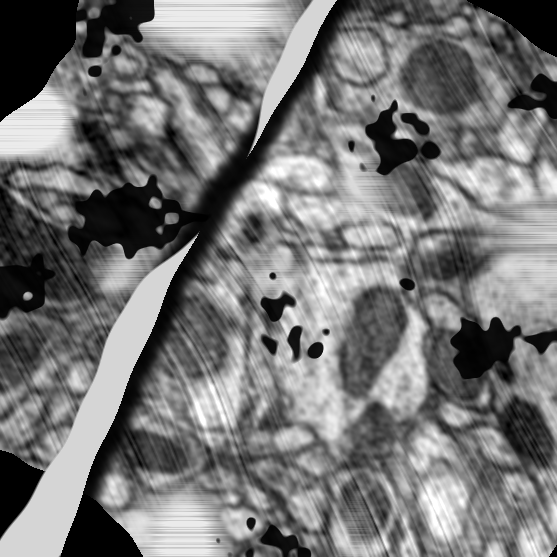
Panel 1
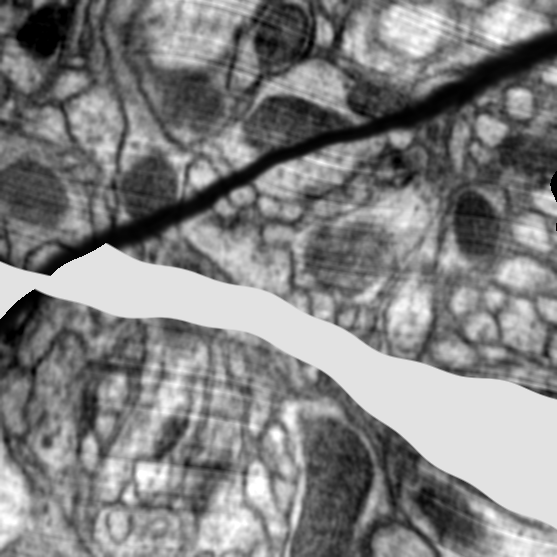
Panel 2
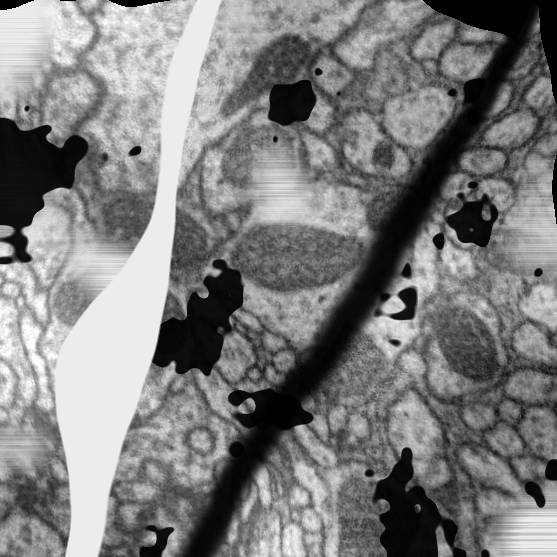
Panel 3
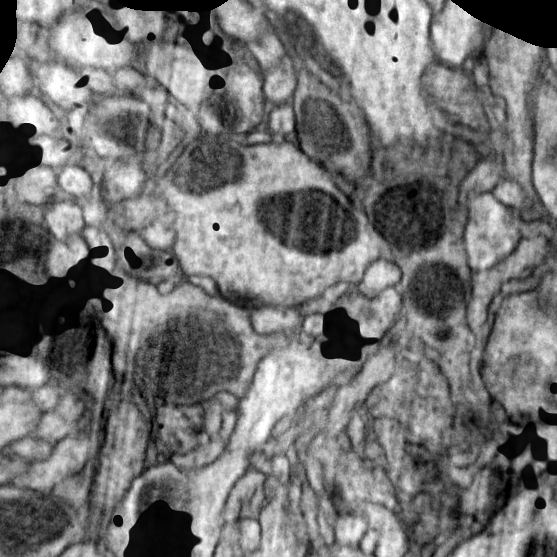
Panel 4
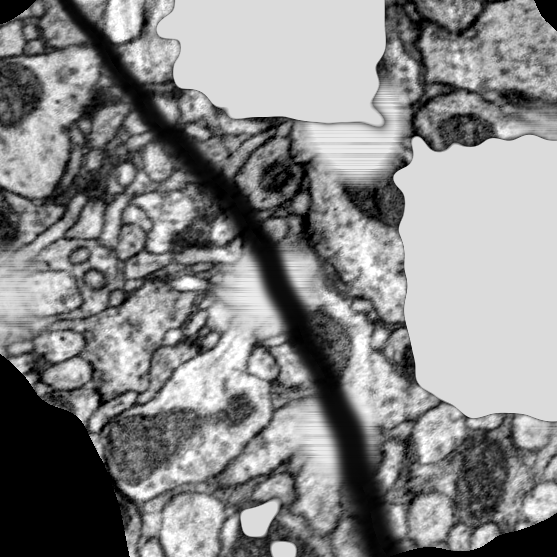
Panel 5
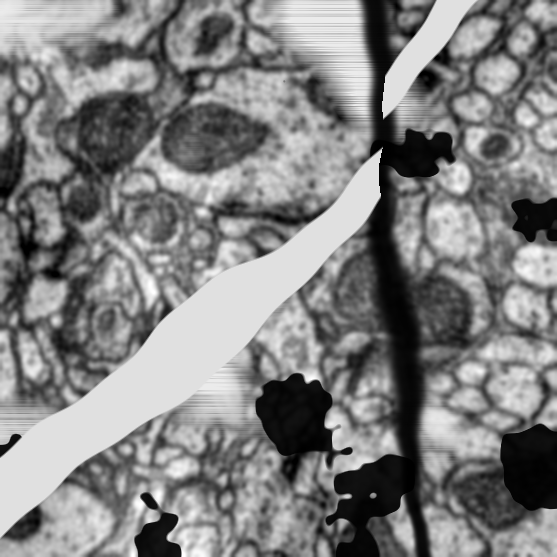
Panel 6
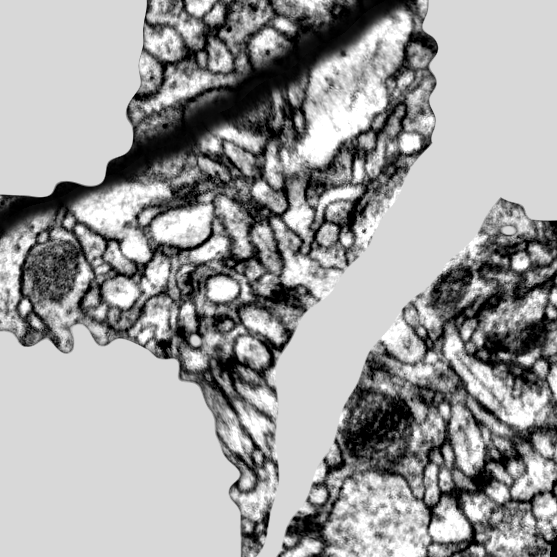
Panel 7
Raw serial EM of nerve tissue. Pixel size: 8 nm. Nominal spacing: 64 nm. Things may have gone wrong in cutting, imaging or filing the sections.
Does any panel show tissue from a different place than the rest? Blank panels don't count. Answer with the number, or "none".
7

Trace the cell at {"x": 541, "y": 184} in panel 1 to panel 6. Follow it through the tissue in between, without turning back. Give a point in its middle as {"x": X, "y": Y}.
{"x": 19, "y": 106}

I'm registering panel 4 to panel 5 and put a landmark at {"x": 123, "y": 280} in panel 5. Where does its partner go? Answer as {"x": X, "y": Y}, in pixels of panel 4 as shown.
{"x": 324, "y": 548}

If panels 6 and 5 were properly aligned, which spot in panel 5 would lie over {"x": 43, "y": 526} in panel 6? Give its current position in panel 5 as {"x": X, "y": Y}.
{"x": 15, "y": 139}

